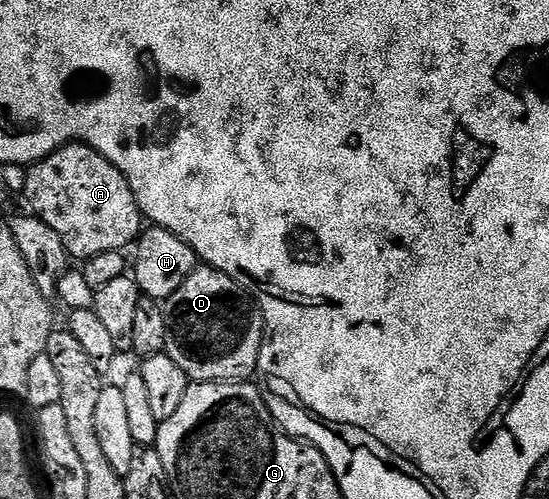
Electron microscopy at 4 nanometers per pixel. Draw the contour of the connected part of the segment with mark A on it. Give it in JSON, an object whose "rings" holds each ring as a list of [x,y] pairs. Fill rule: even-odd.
{"rings":[[[71,142],[28,167],[23,194],[29,197],[28,209],[59,235],[73,260],[99,256],[99,252],[124,251],[143,233],[143,215],[131,184],[111,160],[83,142]]]}

